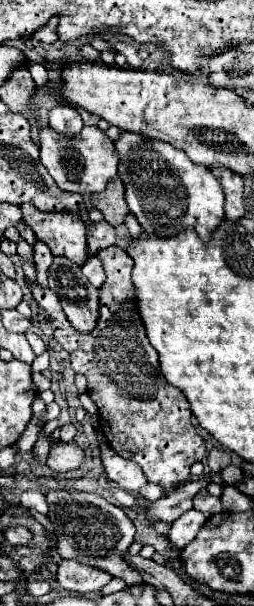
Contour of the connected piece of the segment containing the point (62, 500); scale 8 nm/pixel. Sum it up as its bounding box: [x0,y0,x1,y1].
[47,492,141,584]

